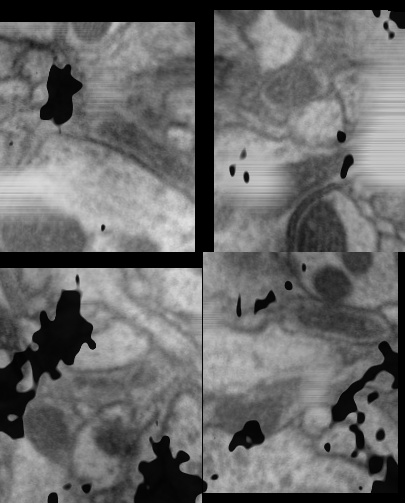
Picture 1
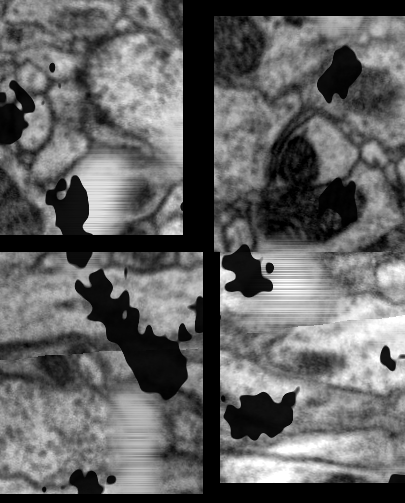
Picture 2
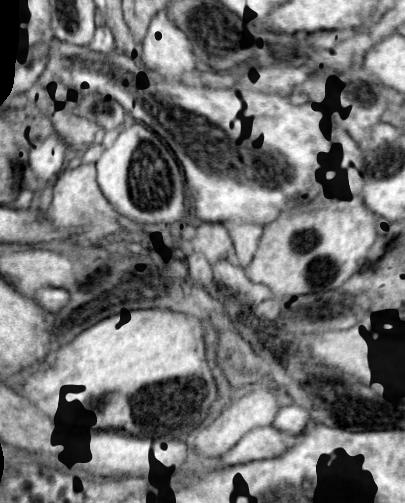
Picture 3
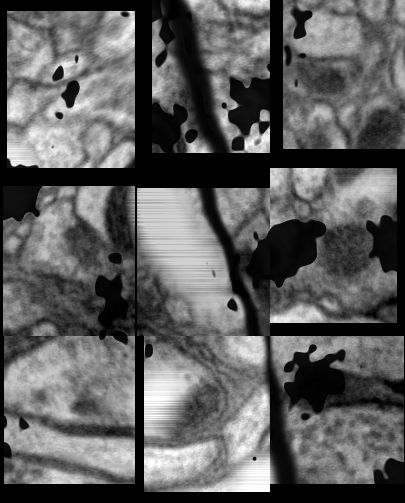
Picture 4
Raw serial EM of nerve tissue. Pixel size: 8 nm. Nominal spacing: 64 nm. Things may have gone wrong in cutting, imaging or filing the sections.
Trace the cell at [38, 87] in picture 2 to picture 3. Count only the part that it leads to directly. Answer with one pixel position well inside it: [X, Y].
[383, 134]

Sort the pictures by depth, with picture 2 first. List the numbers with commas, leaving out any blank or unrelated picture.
2, 4, 1, 3

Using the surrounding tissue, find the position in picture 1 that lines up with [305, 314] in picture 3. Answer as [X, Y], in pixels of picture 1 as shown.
[334, 322]

